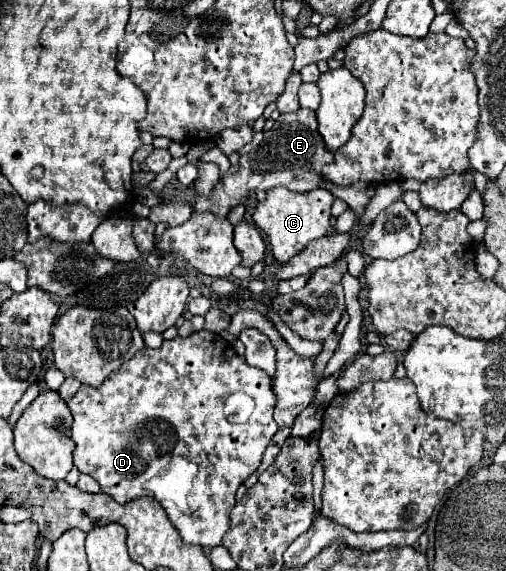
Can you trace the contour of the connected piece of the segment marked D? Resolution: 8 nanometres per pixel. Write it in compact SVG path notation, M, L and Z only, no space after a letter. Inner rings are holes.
M208 330L194 332L186 338L176 336L174 340L164 340L156 350L144 348L136 352L98 388L82 386L68 402L74 418L74 466L80 472L90 474L100 484L102 492L110 494L120 504L140 496L158 500L186 544L214 548L228 532L238 486L256 472L264 450L278 428L272 418L274 404L276 396L272 392L272 380L260 368L246 364L246 360L234 352L230 342ZM224 412L252 414L244 422L230 422ZM176 456L194 462L198 474L188 478L164 476L168 462Z

